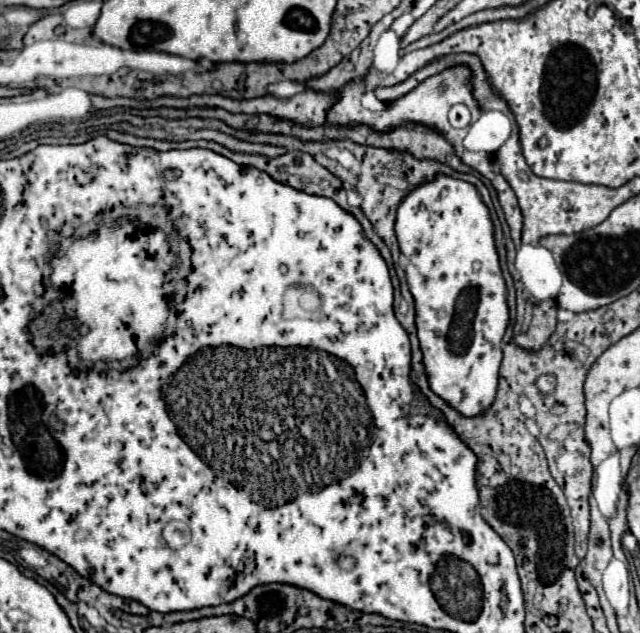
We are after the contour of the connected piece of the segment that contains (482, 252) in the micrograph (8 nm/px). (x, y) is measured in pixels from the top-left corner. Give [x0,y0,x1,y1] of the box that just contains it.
[396,173,510,415]

